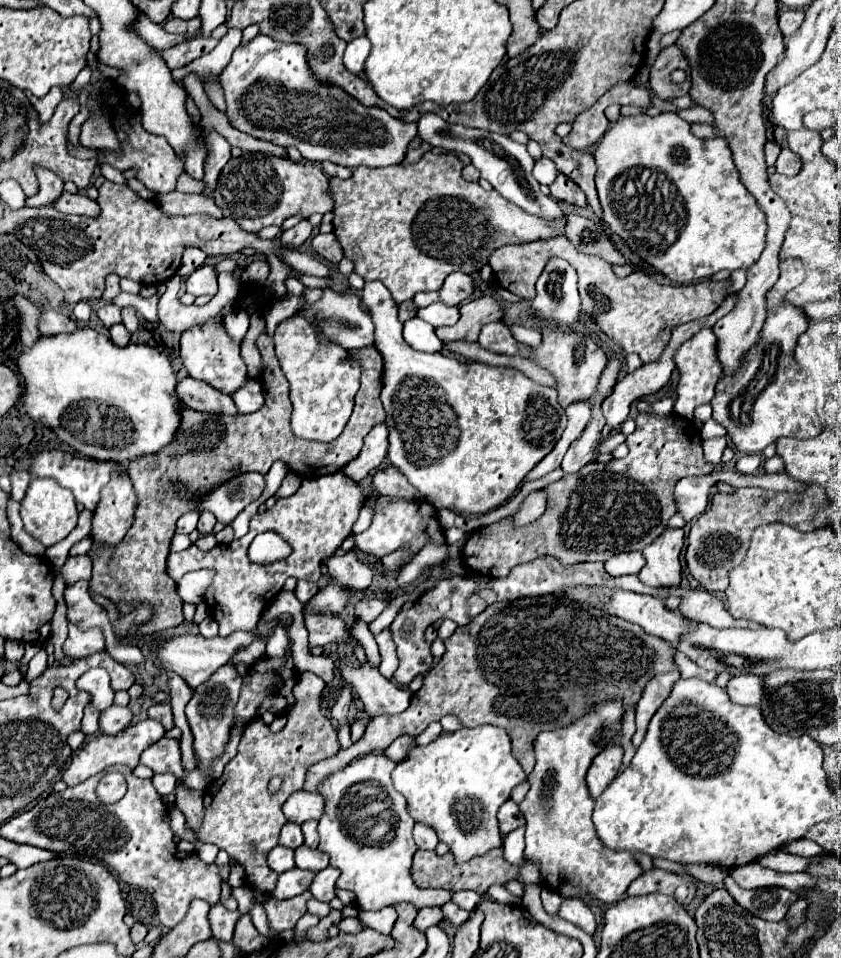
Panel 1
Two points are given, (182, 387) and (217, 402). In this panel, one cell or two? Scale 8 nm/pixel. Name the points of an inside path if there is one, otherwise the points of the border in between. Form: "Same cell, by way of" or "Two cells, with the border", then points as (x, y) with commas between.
Same cell, by way of (200, 394)

